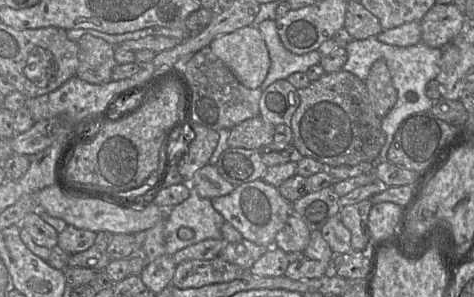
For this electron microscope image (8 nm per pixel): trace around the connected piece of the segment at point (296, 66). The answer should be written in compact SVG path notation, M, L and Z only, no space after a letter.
M265 20L258 25L265 41L270 68L264 82L259 87L262 91L277 80L285 80L296 72L305 73L311 66L319 64L322 55L318 50L294 54L282 44L275 20Z

